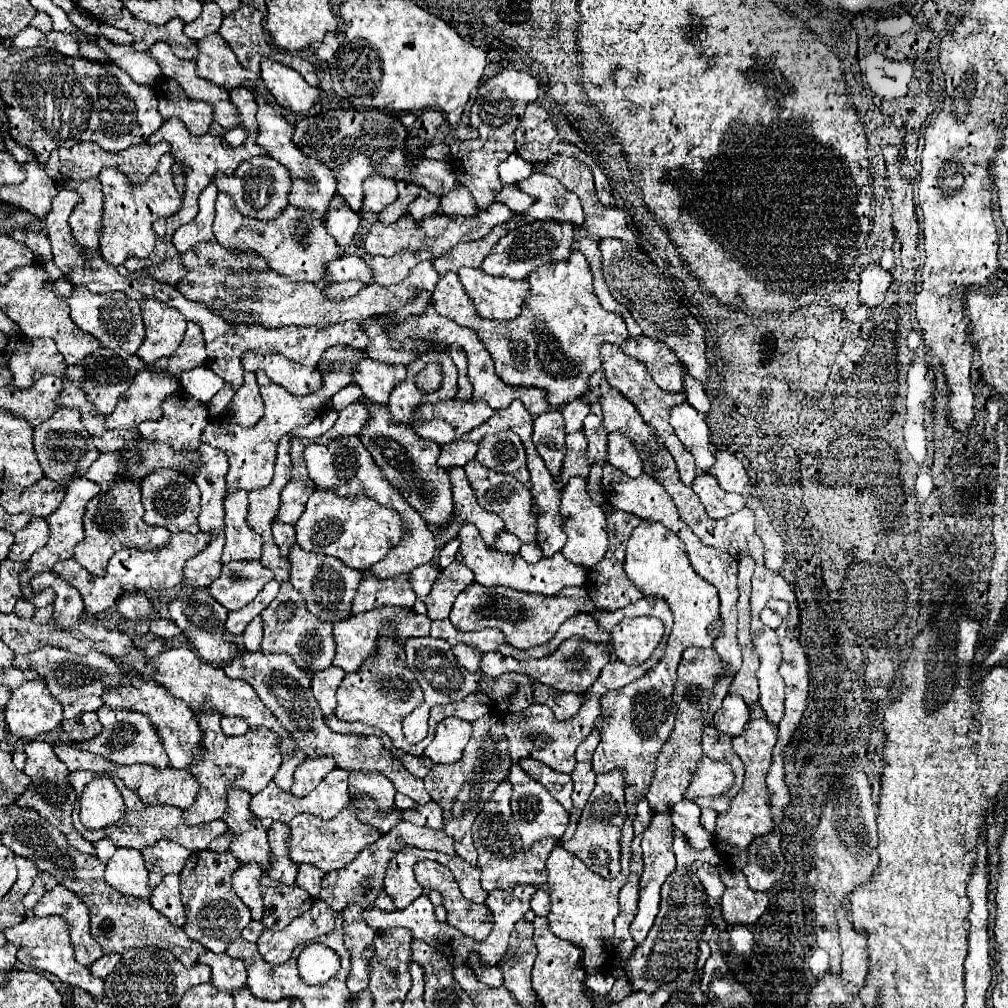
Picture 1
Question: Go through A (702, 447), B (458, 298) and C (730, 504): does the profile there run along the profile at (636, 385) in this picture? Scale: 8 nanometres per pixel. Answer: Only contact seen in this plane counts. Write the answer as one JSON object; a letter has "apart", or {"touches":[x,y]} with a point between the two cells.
{"A":{"touches":[678,437]},"B":{"touches":[599,351]},"C":{"touches":[693,478]}}

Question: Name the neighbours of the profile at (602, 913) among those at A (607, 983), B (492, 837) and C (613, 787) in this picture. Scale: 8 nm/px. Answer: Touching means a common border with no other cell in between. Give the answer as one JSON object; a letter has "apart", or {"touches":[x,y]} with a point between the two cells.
{"A":{"touches":[597,972]},"B":{"touches":[547,860]},"C":{"touches":[587,866]}}

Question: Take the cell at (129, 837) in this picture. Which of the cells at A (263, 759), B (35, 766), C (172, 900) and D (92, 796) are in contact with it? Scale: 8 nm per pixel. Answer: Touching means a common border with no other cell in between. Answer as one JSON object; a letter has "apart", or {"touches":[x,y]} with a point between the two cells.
{"A":{"touches":[197,824]},"B":{"touches":[82,835]},"C":"apart","D":{"touches":[112,825]}}

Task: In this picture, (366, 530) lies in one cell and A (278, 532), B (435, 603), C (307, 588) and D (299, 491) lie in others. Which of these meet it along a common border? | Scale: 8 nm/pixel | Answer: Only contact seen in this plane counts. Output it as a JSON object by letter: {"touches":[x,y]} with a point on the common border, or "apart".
{"A":{"touches":[294,534]},"B":"apart","C":{"touches":[328,555]},"D":{"touches":[305,506]}}

